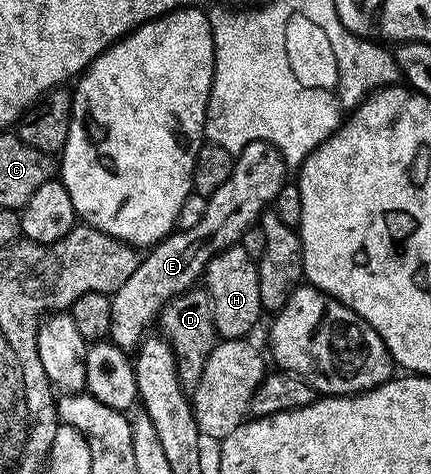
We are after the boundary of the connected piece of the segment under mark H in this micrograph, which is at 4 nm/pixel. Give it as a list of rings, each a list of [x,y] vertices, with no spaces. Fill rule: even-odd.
[[[242,244],[225,248],[213,260],[209,260],[205,275],[205,289],[213,304],[213,316],[216,335],[229,339],[247,338],[256,326],[259,316],[264,313],[261,304],[261,287],[257,284],[259,268],[256,259],[245,252]]]

